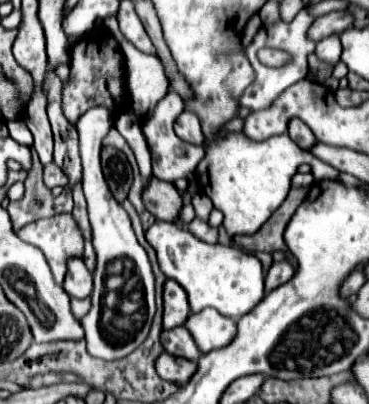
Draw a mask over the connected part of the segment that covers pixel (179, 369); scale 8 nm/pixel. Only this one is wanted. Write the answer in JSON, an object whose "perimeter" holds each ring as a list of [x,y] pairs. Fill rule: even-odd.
{"perimeter":[[[162,354],[162,358],[158,358],[158,374],[160,378],[168,380],[168,382],[176,382],[178,386],[184,386],[190,382],[190,378],[196,374],[198,366],[196,362],[190,362],[186,358],[174,358],[170,354]]]}

